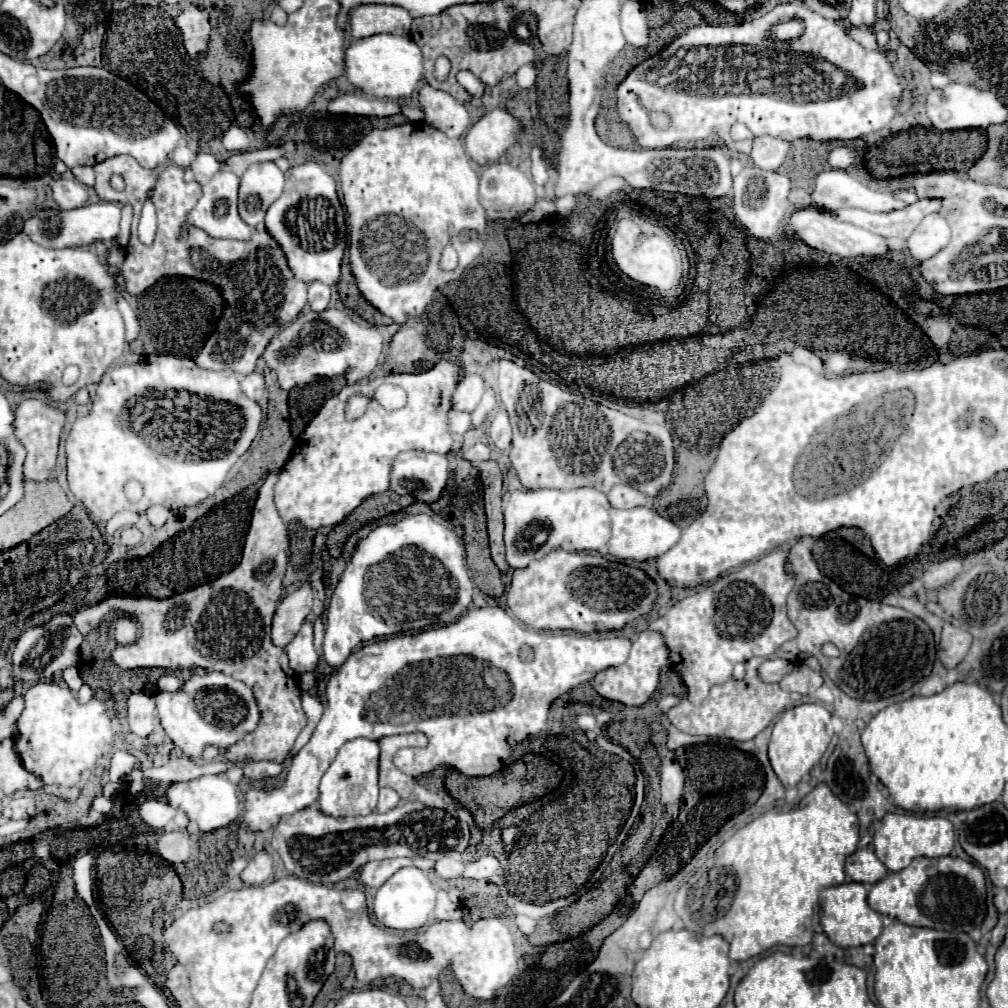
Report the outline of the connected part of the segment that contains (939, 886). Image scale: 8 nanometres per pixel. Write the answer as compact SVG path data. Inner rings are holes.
M916 858L900 872L890 872L868 892L868 906L888 918L908 926L940 928L950 932L970 932L986 916L986 878L984 872L960 858Z

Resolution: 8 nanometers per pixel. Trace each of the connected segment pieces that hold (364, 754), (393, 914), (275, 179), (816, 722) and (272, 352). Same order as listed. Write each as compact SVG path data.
M356 738L346 742L336 754L320 782L320 810L330 816L372 814L378 802L378 764L380 744L372 738Z
M416 866L400 868L392 878L388 878L374 896L376 920L394 930L418 930L430 922L430 914L436 904L436 888L430 878Z
M260 162L250 166L240 182L238 210L252 228L264 222L268 206L280 196L284 188L284 172L274 162Z
M800 704L796 708L782 712L776 720L768 746L768 758L778 780L786 788L794 788L804 778L804 774L808 774L812 766L820 762L822 754L830 744L830 736L826 734L828 720L830 712L822 704Z
M312 282L308 286L307 307L292 322L280 326L280 330L274 334L272 342L266 346L264 354L256 362L256 370L254 372L260 374L262 378L266 377L264 378L264 394L258 401L264 401L264 398L267 397L267 391L265 390L270 389L269 377L271 373L276 373L276 376L278 376L280 388L292 390L294 386L306 386L306 384L314 382L316 378L336 378L336 376L344 376L348 386L352 386L352 384L356 384L360 380L368 380L376 372L376 368L380 364L380 358L382 358L382 352L384 352L384 346L386 346L386 340L382 338L378 328L374 324L362 320L362 318L360 320L358 318L350 318L342 310L328 308L328 304L330 304L330 288L326 284Z

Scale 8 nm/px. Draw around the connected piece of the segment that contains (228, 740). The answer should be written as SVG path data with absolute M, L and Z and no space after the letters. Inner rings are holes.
M206 672L202 678L194 674L174 694L158 692L156 706L166 736L190 758L200 758L206 746L220 750L234 746L260 722L260 708L254 692L222 672Z

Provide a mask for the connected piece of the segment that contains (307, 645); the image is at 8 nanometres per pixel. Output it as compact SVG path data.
M304 622L304 626L300 628L300 632L294 636L294 640L286 646L286 654L290 658L290 668L296 672L296 674L302 674L302 672L308 672L308 670L314 670L316 664L318 664L318 652L314 650L314 644L312 644L312 624Z

